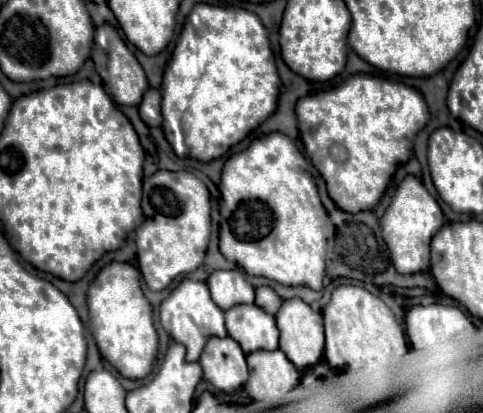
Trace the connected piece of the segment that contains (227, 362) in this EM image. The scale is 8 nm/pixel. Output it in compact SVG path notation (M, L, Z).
M211 337L199 363L203 367L203 379L225 393L239 389L249 377L245 353L231 337Z

